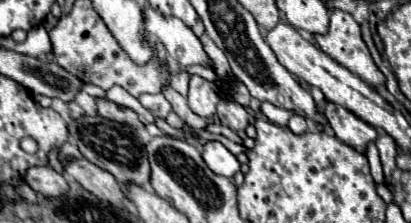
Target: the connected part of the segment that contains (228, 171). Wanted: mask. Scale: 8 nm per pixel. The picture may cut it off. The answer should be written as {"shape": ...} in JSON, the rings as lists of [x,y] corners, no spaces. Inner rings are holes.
{"shape":[[[210,140],[204,144],[204,150],[202,150],[202,158],[204,162],[208,164],[208,168],[214,172],[214,174],[220,174],[220,176],[226,176],[226,178],[232,178],[238,170],[240,170],[240,162],[236,160],[234,154],[230,154],[220,142],[216,140]]]}

